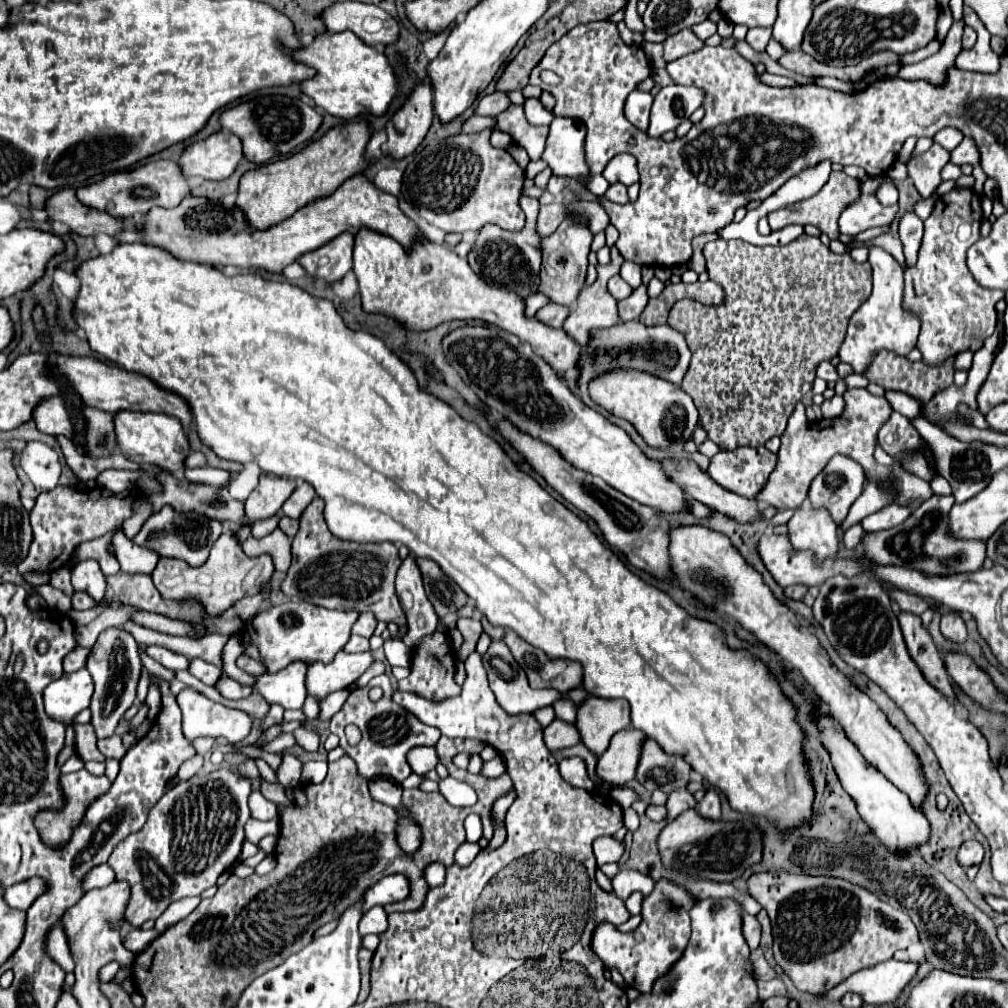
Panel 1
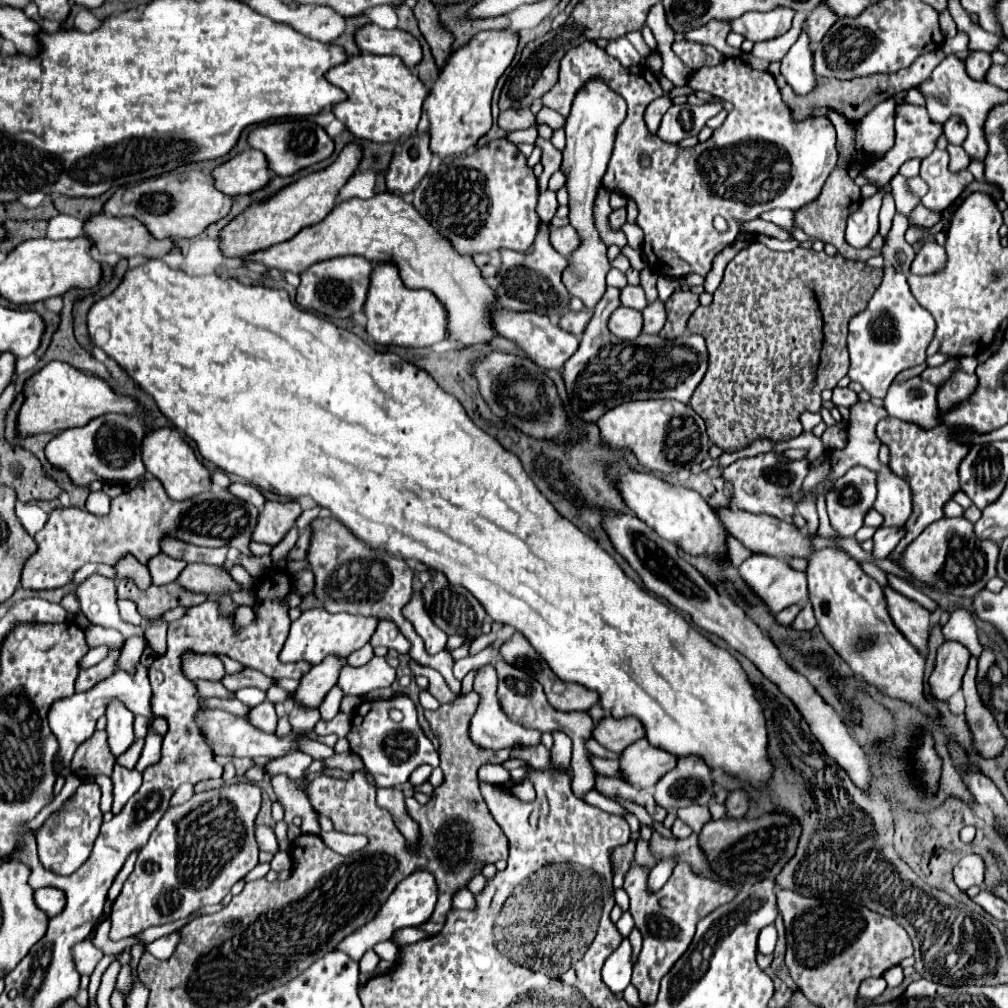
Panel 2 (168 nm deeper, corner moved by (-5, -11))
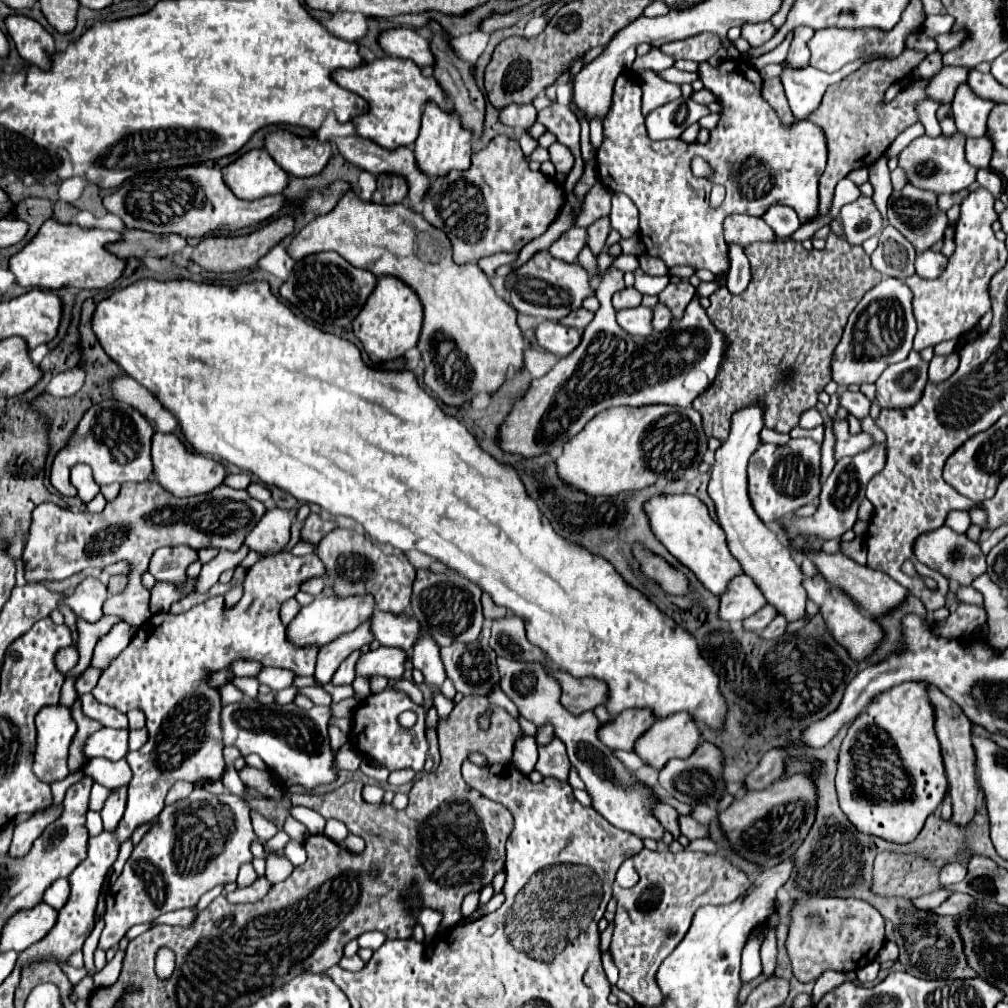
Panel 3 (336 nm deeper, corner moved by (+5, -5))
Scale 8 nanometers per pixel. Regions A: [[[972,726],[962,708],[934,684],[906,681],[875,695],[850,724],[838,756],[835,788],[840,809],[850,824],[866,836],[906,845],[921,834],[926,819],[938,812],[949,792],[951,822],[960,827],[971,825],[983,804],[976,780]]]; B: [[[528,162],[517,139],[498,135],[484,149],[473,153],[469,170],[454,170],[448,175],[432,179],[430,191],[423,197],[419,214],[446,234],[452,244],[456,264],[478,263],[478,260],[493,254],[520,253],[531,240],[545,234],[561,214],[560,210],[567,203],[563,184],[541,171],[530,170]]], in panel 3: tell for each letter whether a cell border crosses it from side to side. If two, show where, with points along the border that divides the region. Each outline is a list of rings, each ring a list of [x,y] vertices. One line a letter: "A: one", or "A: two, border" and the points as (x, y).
A: two, border (925, 683), (924, 687), (927, 698), (933, 710), (933, 730), (939, 744), (949, 791)
B: one

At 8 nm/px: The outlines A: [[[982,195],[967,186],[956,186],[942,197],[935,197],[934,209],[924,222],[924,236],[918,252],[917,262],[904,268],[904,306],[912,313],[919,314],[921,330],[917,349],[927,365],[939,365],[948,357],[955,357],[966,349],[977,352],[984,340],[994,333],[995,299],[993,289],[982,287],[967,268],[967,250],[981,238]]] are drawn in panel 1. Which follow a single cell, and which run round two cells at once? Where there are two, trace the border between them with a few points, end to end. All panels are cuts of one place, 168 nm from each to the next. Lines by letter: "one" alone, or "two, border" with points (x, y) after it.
A: one

